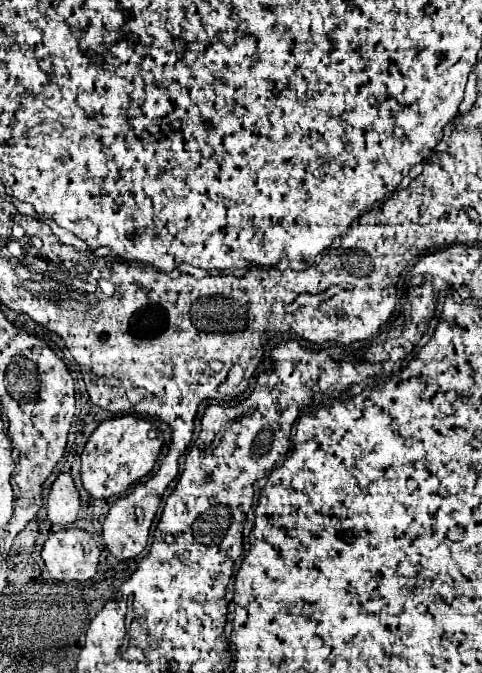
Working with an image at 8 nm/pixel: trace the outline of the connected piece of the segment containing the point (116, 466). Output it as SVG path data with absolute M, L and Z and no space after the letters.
M120 415L108 421L102 421L98 429L90 435L84 451L82 451L82 485L94 499L110 499L118 493L124 493L146 477L164 445L164 439L148 437L150 423L136 415Z

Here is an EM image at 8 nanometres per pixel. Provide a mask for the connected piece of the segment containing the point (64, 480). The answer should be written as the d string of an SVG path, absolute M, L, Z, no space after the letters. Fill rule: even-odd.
M62 473L56 477L50 495L46 499L46 507L48 507L48 519L54 525L66 527L76 521L80 509L80 495L74 487L70 473Z

